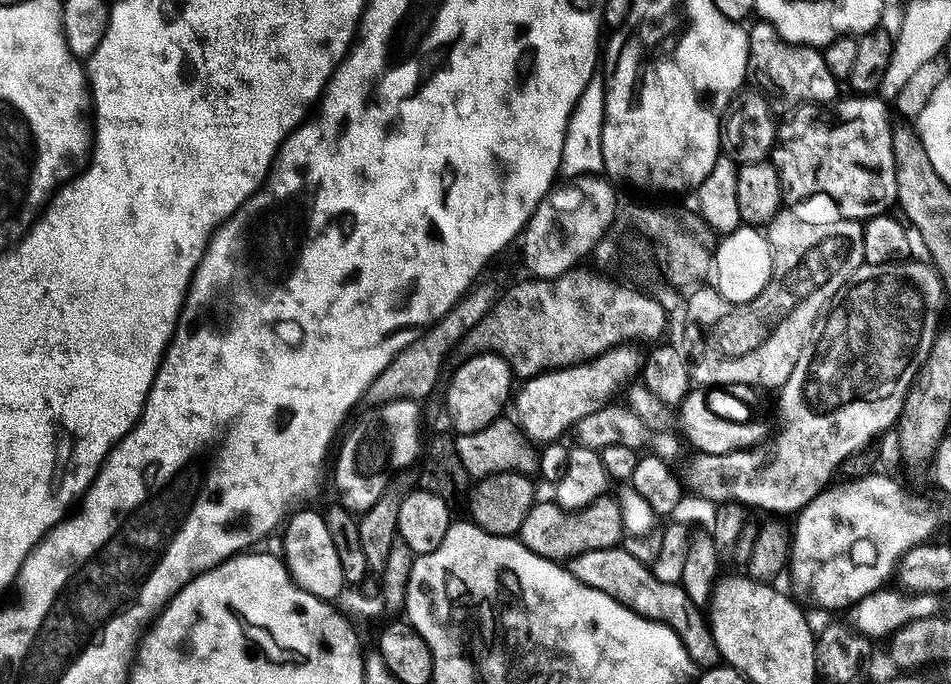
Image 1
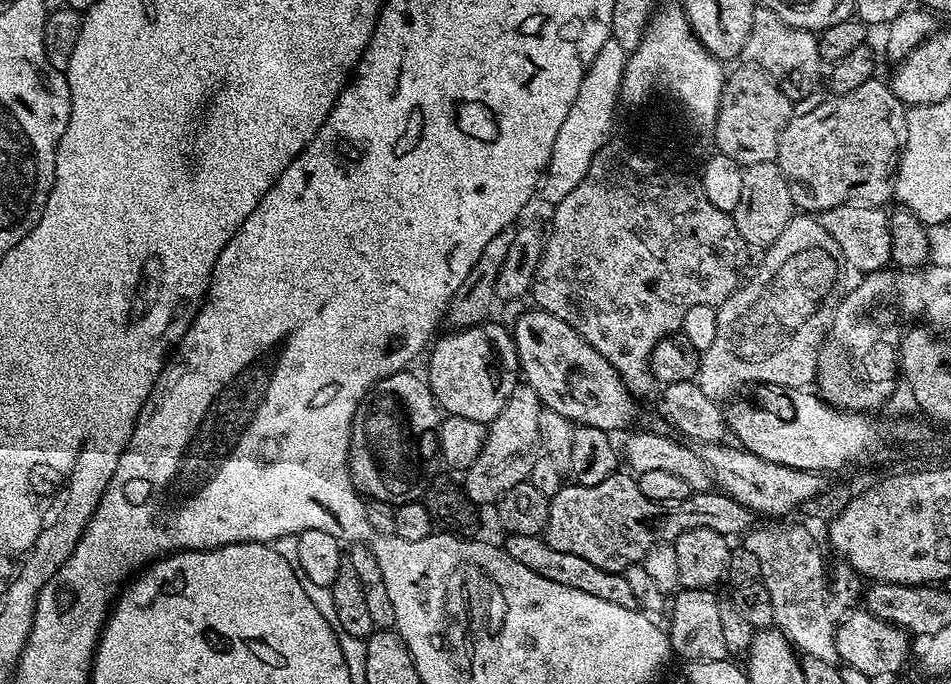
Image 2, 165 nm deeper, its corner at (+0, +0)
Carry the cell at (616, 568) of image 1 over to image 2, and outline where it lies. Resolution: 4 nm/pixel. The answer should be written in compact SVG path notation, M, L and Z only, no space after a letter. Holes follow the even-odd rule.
M511 534L508 541L502 544L502 550L514 562L526 566L526 570L534 570L542 578L550 578L550 582L558 582L562 586L574 586L578 590L586 590L586 594L594 594L594 598L602 598L606 602L614 602L623 608L633 607L632 584L627 575L618 572L607 572L586 558L578 558L578 554L562 554L562 550L554 550L540 536L527 536L526 534Z

